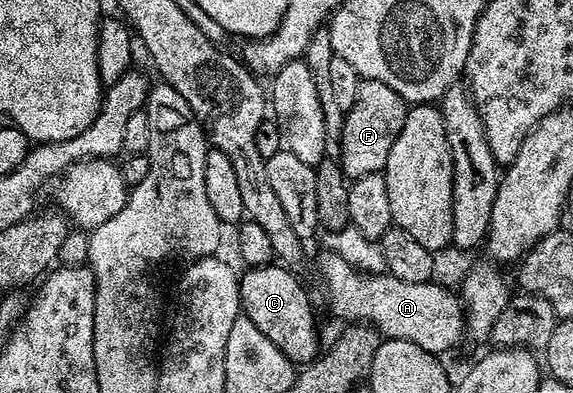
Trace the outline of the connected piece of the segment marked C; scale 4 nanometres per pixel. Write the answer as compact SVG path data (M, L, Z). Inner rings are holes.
M281 263L259 265L245 272L249 273L242 272L239 277L241 307L244 316L249 317L251 323L255 323L255 327L259 327L259 331L263 331L263 335L267 335L271 339L271 343L275 343L275 347L279 347L279 351L283 351L283 355L287 355L289 361L294 363L300 363L300 361L305 361L301 363L312 362L319 353L319 348L317 349L317 329L313 326L313 305L309 302L304 287L297 282L296 275Z

